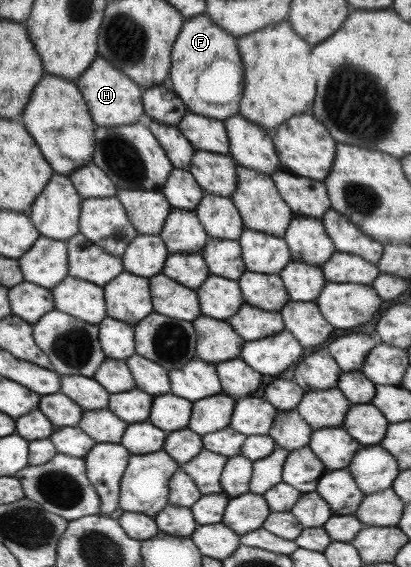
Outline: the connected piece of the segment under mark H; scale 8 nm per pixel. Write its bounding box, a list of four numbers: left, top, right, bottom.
[76,57,143,127]

